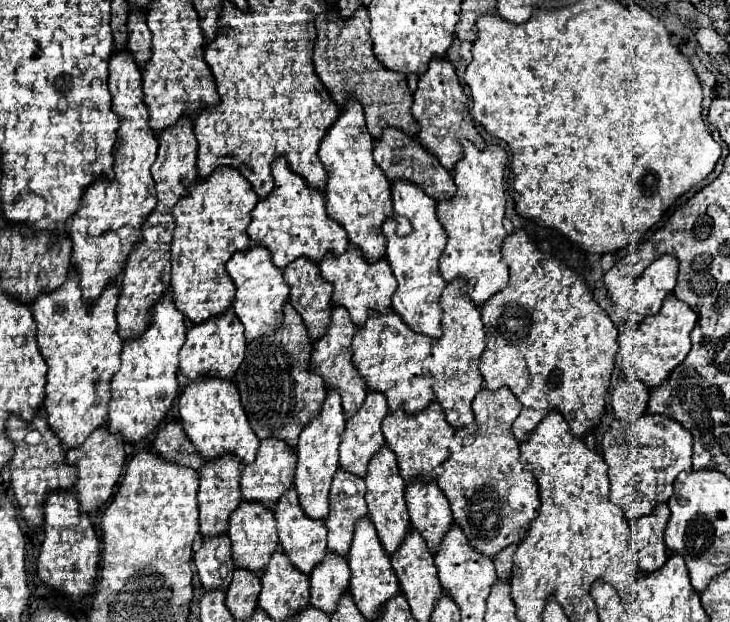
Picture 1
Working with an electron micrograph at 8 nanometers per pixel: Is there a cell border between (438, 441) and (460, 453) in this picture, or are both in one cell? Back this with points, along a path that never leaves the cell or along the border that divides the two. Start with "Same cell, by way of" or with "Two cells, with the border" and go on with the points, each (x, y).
Two cells, with the border (436, 481), (440, 467), (449, 457), (449, 444), (452, 442), (456, 430)

